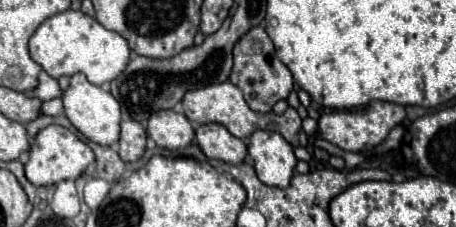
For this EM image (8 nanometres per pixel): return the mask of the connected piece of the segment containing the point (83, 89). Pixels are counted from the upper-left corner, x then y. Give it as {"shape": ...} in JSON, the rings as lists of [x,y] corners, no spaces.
{"shape":[[[76,73],[76,75],[70,77],[70,87],[64,91],[62,101],[64,101],[66,117],[86,139],[90,139],[98,145],[112,145],[112,143],[118,141],[118,135],[120,135],[120,105],[108,91],[92,85],[86,79],[86,75]]]}

